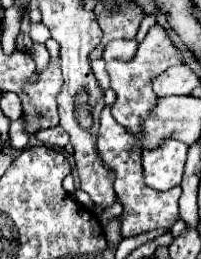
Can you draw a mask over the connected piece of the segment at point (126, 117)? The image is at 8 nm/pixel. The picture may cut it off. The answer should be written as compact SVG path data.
M154 24L150 28L144 42L136 50L136 56L130 62L124 64L120 60L110 60L106 64L106 72L110 76L110 88L116 92L116 102L112 104L110 112L132 134L138 132L138 120L142 118L142 112L150 112L150 108L154 106L156 98L154 98L154 92L150 88L150 80L154 76L158 76L158 72L164 72L166 68L170 68L174 64L182 64L182 56L174 48L174 44L170 44L166 30L158 24Z

